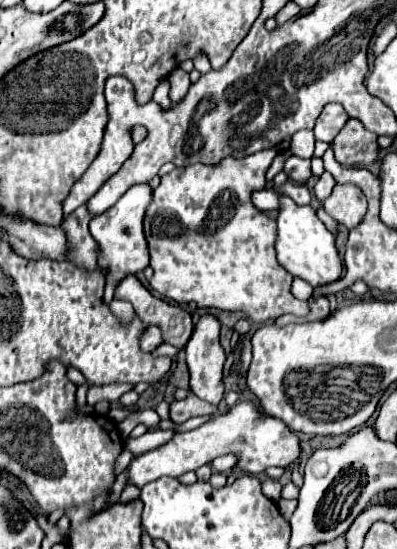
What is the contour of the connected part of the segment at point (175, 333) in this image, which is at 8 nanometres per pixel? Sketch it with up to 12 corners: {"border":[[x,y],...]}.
{"border":[[134,275],[116,297],[134,305],[146,325],[162,329],[164,343],[184,347],[192,317],[180,305],[154,297]]}

